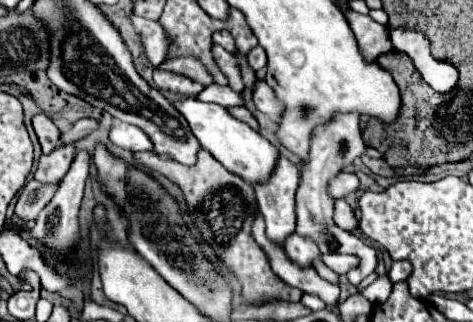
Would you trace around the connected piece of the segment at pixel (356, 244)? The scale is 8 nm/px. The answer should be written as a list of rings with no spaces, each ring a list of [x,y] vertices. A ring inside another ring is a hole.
[[[358,113],[334,115],[334,119],[330,123],[324,123],[322,127],[318,127],[318,131],[314,131],[314,139],[310,141],[310,161],[306,165],[300,165],[302,179],[300,179],[300,187],[296,191],[296,219],[298,219],[296,231],[300,235],[314,239],[322,253],[356,255],[360,259],[360,265],[358,265],[358,269],[348,271],[348,281],[354,285],[358,285],[364,277],[368,277],[376,269],[378,257],[376,257],[376,251],[372,247],[368,247],[364,241],[360,241],[354,233],[344,231],[334,223],[334,219],[332,219],[334,199],[326,193],[326,185],[338,171],[342,171],[342,167],[350,165],[366,149],[360,129],[358,129],[358,117],[360,117]]]

